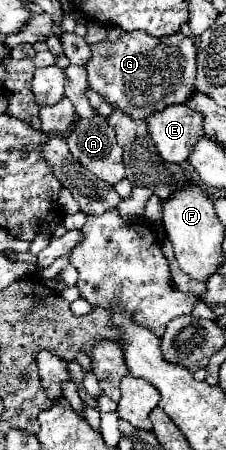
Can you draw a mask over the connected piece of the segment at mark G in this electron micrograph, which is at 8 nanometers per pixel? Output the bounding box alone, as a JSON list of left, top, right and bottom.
[86,31,196,119]

